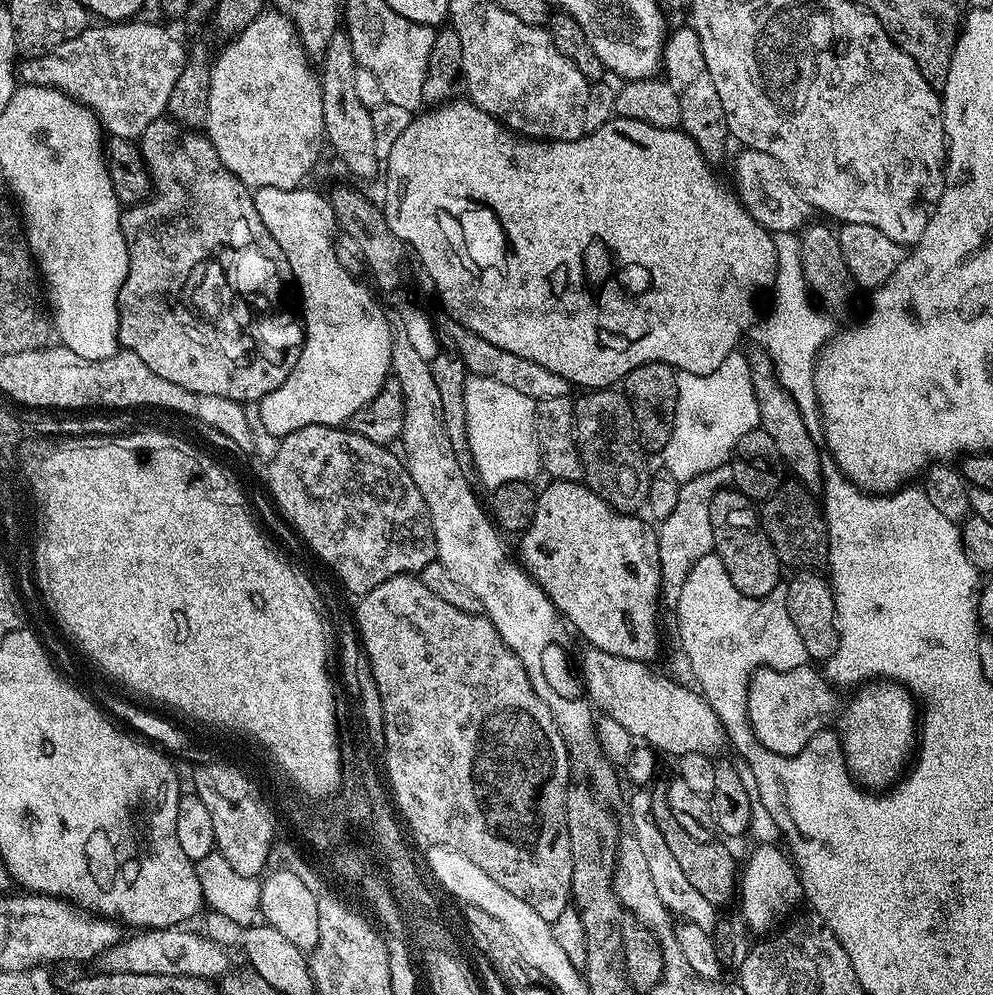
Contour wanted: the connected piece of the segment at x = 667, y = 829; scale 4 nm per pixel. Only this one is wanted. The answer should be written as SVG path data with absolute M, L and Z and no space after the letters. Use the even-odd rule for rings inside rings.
M653 795L652 817L656 820L658 830L662 832L662 838L666 838L666 847L669 848L670 854L674 854L682 874L686 874L686 882L690 882L690 886L694 886L694 890L698 890L698 894L702 894L702 898L706 898L706 902L714 906L728 904L731 900L733 903L738 892L738 860L736 864L731 850L712 840L698 842L698 838L690 838L690 834L686 834L686 830L682 830L682 826L674 822L667 795Z

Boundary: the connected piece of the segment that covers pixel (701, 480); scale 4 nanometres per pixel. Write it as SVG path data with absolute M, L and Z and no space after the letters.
M724 465L681 483L678 503L657 529L661 599L664 606L674 610L682 596L682 585L698 559L713 551L713 526L710 524L710 504L714 494L733 485L731 465Z

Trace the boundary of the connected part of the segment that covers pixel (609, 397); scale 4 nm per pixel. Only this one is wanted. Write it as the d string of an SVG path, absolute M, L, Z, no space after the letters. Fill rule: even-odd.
M612 388L588 390L574 400L576 449L584 471L583 483L616 512L639 513L645 507L650 469L636 435L636 423L623 391Z

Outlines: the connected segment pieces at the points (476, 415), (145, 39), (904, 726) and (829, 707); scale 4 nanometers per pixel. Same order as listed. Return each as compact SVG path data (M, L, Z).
M469 375L464 382L464 402L466 404L466 434L468 435L468 449L472 455L472 468L474 472L480 475L480 480L485 484L488 490L496 489L503 484L515 484L517 482L535 481L536 475L541 475L540 467L540 447L536 437L536 406L537 401L526 398L526 394L521 394L519 390L514 390L511 386L505 386L503 382L494 382L494 378L485 376Z
M141 18L131 22L108 22L104 28L89 26L76 36L61 39L54 50L41 56L27 57L19 65L18 76L25 84L37 84L47 88L56 88L59 92L73 97L92 109L99 118L103 131L109 137L121 136L127 140L136 140L150 126L150 122L161 119L167 113L170 94L178 74L186 59L185 45L180 45L176 36L171 36L160 24L147 24Z
M868 682L857 692L840 712L838 735L844 761L857 784L868 790L887 790L905 775L917 747L918 704L913 693L895 682Z
M812 666L776 672L772 668L758 668L748 683L748 726L760 745L768 741L768 728L772 732L809 732L815 734L825 727L824 719L836 708L832 697L834 688Z

